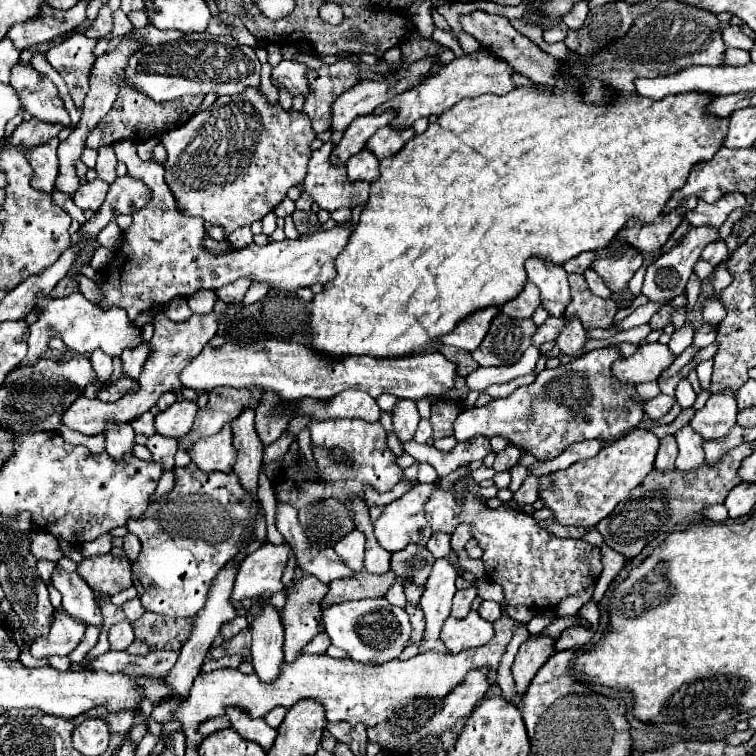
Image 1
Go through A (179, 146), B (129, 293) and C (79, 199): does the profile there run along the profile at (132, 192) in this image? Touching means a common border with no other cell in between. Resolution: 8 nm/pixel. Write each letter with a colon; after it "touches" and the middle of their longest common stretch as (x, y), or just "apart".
A: apart
B: touches (146, 188)
C: touches (104, 199)

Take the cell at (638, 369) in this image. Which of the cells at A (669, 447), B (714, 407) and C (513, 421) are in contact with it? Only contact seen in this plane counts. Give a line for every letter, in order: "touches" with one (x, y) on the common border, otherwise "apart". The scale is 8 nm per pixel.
A: apart
B: apart
C: touches (617, 378)

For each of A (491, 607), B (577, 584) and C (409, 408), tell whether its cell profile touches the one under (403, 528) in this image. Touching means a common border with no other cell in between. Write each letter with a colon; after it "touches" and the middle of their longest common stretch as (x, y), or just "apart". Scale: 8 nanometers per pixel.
A: apart
B: touches (424, 511)
C: apart

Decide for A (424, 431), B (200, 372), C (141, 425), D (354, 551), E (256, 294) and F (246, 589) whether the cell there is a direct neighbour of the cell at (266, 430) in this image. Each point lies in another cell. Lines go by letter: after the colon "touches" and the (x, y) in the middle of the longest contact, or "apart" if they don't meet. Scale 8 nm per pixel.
A: apart
B: touches (279, 396)
C: apart
D: apart
E: apart
F: apart

